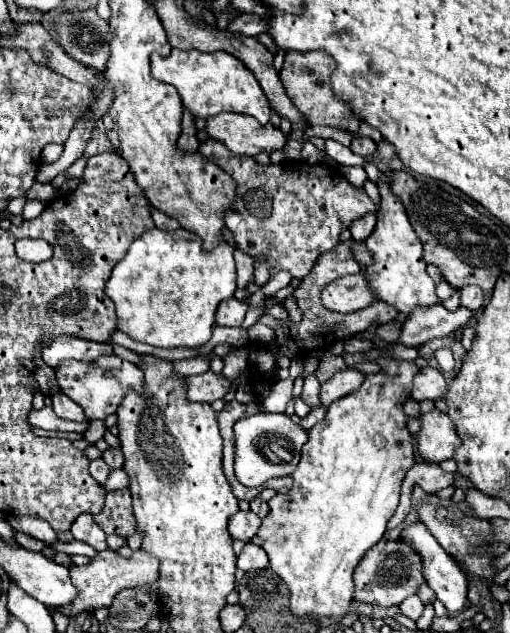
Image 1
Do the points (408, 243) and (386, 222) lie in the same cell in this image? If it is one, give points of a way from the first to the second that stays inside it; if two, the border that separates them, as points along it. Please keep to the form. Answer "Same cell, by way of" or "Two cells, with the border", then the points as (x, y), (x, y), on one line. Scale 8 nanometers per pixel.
Same cell, by way of (400, 244)

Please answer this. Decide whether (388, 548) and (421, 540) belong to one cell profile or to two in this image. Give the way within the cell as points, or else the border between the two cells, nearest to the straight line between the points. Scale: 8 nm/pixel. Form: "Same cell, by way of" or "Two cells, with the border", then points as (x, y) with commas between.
Two cells, with the border (402, 538), (405, 538), (408, 542), (410, 542), (410, 546), (413, 546), (414, 550), (417, 550), (417, 553), (421, 556), (426, 584)

